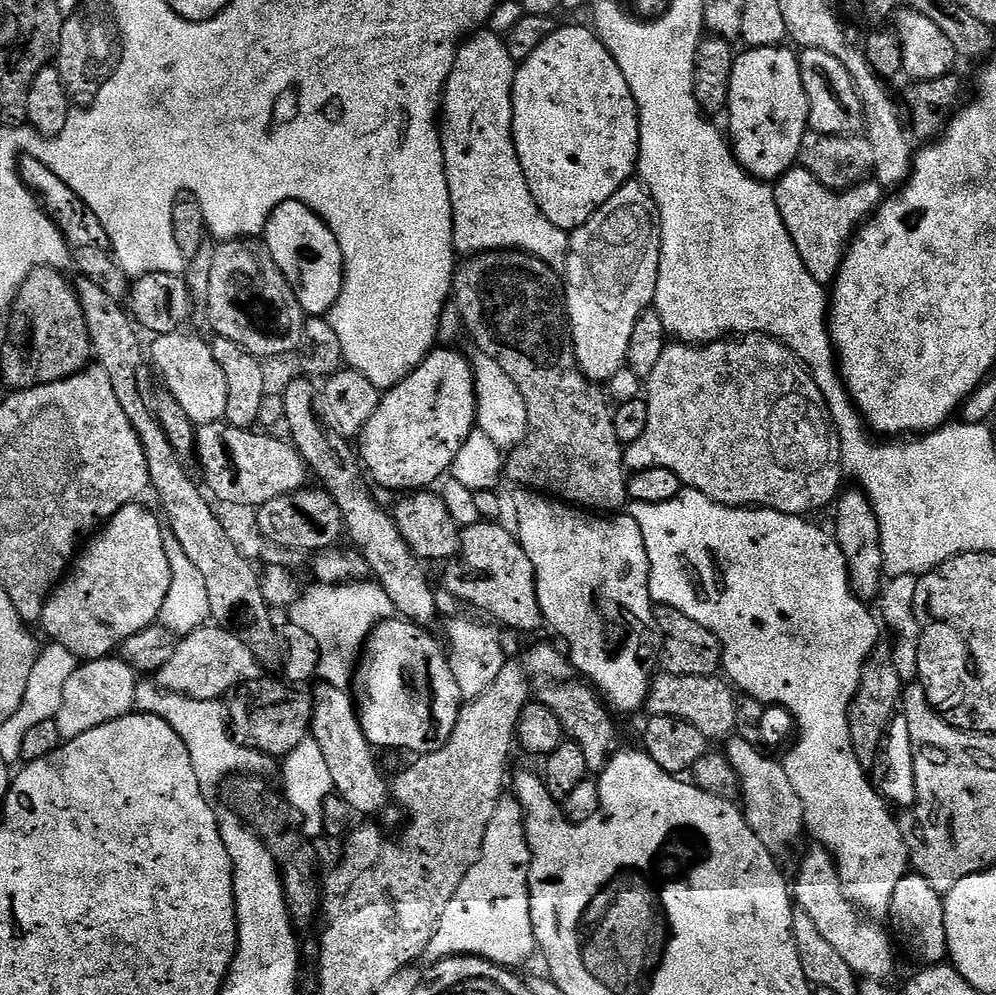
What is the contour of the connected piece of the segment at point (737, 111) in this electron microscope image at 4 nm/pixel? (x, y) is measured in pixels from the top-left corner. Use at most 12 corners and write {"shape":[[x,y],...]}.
{"shape":[[739,53],[732,154],[765,182],[799,161],[810,131],[799,55]]}

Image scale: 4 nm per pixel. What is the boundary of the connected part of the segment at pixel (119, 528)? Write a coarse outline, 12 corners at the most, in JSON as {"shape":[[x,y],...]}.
{"shape":[[137,502],[79,549],[42,629],[81,661],[153,627],[172,575]]}

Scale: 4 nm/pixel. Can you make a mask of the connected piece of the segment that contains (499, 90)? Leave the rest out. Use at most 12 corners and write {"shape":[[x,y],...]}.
{"shape":[[469,35],[440,141],[460,254],[568,267],[512,141],[517,61]]}

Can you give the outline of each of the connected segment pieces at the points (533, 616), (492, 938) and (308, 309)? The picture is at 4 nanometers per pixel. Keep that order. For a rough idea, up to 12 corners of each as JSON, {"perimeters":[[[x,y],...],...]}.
{"perimeters":[[[500,522],[461,531],[443,587],[516,632],[542,628],[536,568]],[[497,810],[426,956],[537,955],[524,814]],[[297,200],[270,214],[262,242],[305,317],[344,289],[338,238]]]}

